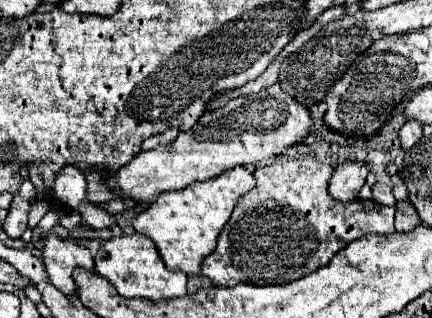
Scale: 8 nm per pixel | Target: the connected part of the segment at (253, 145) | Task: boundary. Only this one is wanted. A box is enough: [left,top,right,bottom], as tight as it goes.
[95,84,313,202]

